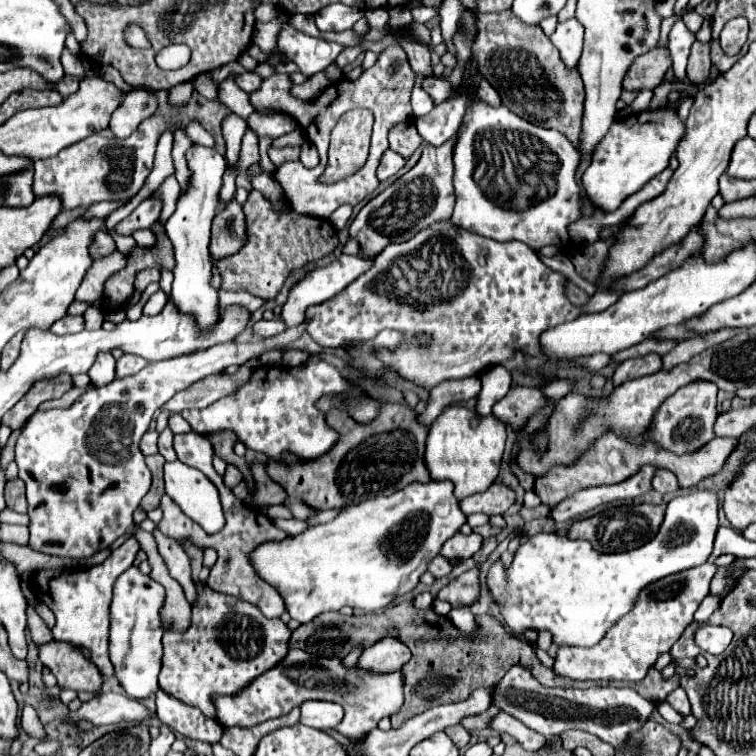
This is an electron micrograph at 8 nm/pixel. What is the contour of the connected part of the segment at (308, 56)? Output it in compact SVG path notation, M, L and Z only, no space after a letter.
M277 9L277 17L283 21L277 35L277 49L287 59L297 63L301 67L301 73L307 77L323 71L345 49L339 43L327 43L295 29L291 25L291 15L281 9Z

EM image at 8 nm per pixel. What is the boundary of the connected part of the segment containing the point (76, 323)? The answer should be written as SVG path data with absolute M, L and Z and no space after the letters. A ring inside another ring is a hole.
M65 315L65 317L61 317L59 321L55 321L55 323L51 325L49 331L55 333L55 335L79 333L79 331L83 331L83 317L81 317L81 315L77 315L77 317L73 317L73 315Z

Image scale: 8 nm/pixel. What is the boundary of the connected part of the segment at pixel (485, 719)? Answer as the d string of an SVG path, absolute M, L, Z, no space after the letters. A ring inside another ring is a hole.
M491 707L491 709L487 709L485 713L481 713L481 715L473 715L473 717L465 717L463 721L461 721L461 725L469 731L469 733L479 733L481 729L489 729L489 723L493 721L493 717L499 713L499 709L497 707Z

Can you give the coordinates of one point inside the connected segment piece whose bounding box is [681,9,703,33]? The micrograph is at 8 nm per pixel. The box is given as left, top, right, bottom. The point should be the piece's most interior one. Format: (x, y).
(693, 20)

